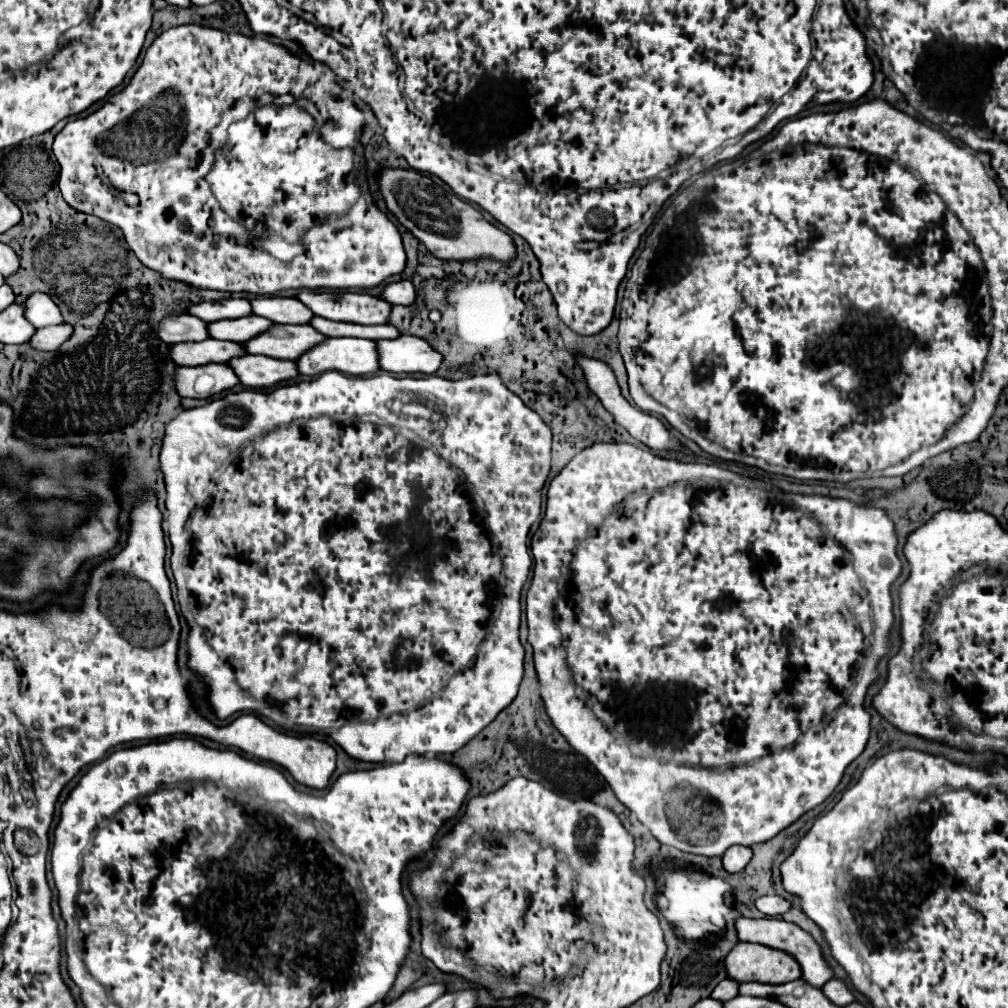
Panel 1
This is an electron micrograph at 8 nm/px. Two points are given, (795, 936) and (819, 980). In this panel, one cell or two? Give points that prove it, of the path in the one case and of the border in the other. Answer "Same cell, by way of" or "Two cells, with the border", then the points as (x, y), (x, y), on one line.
Same cell, by way of (815, 954)

